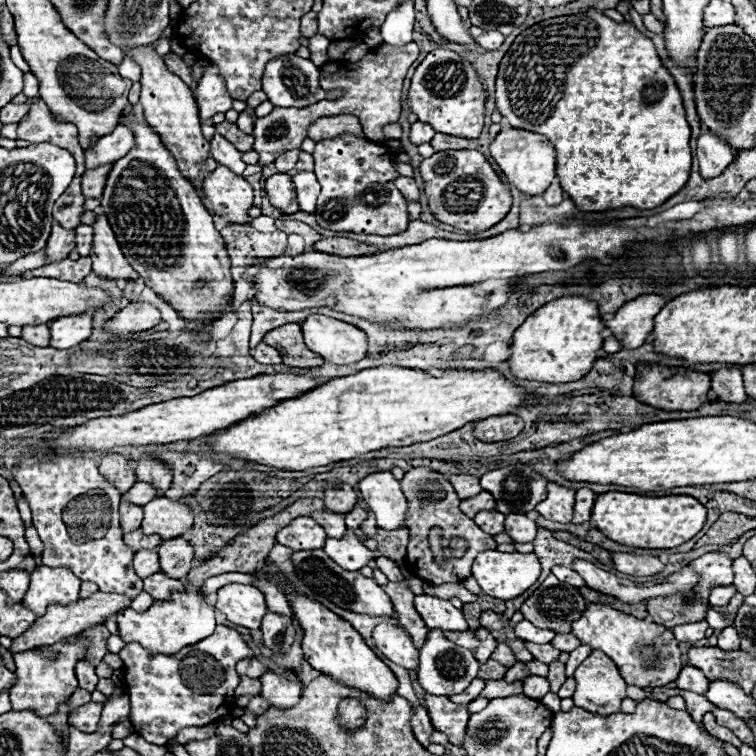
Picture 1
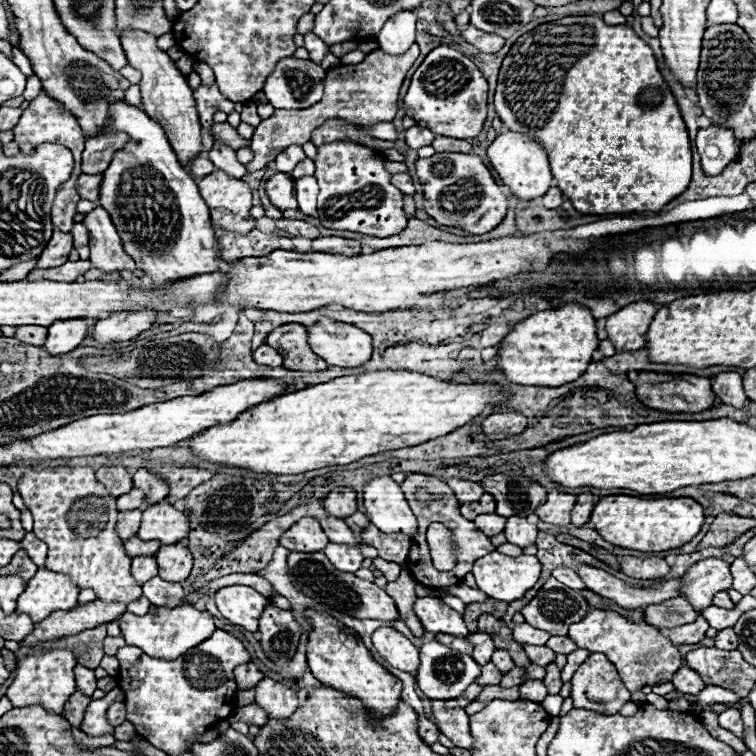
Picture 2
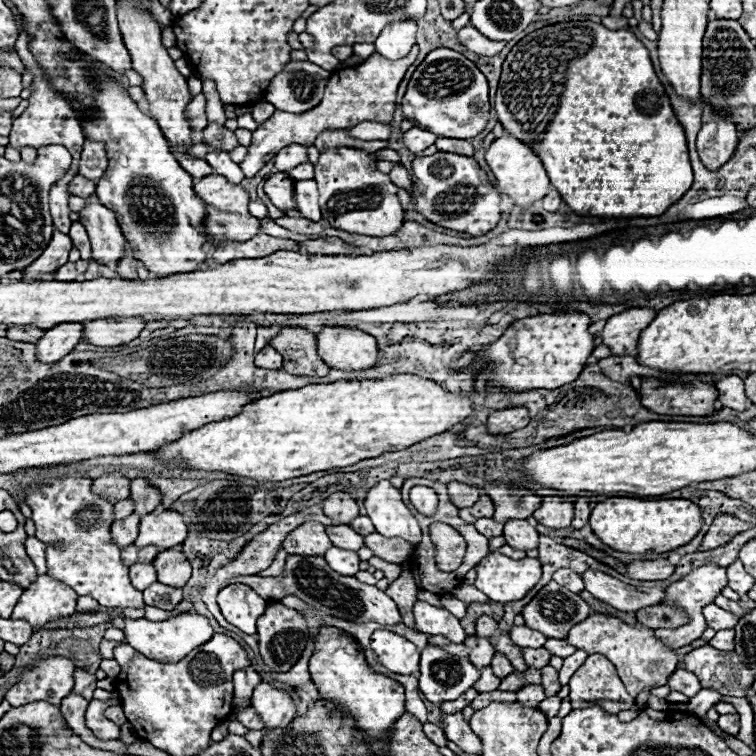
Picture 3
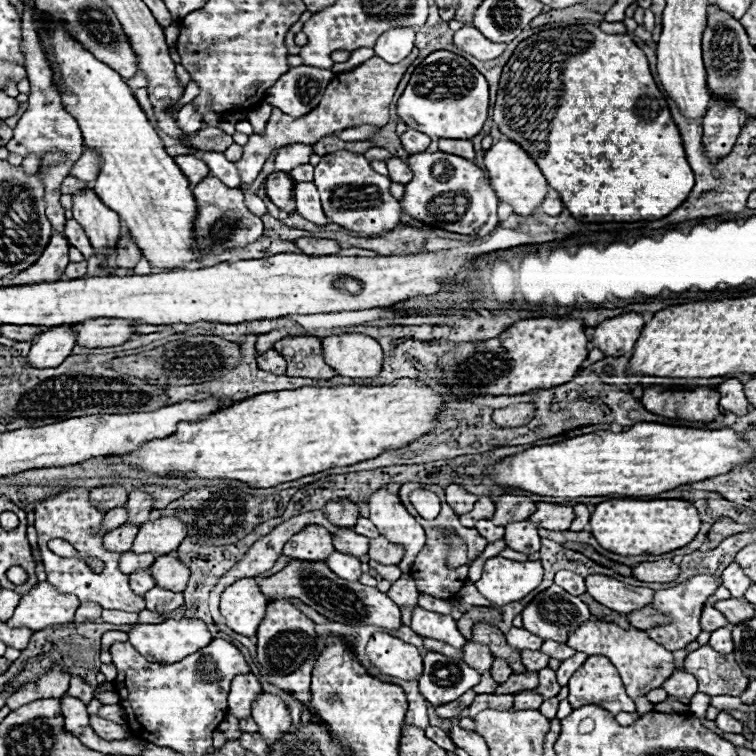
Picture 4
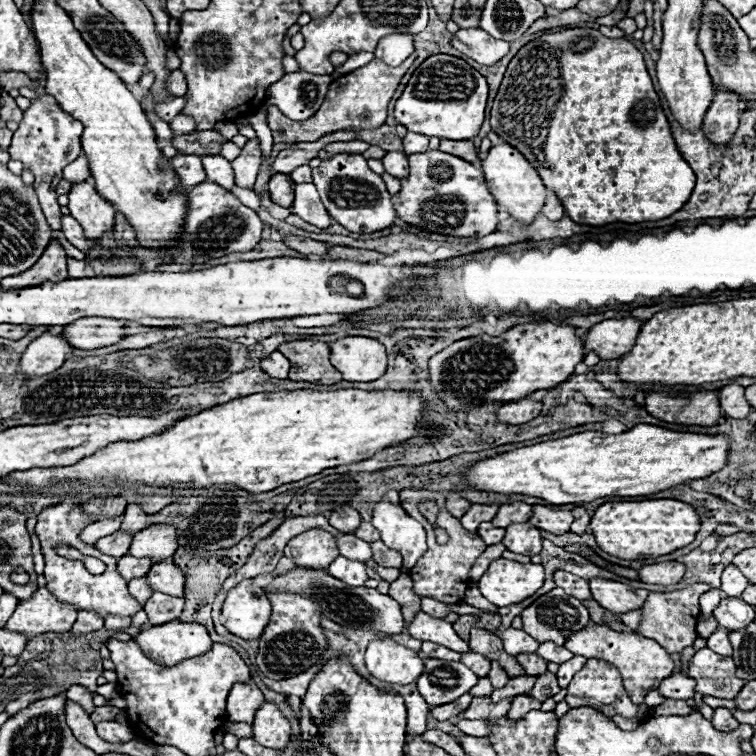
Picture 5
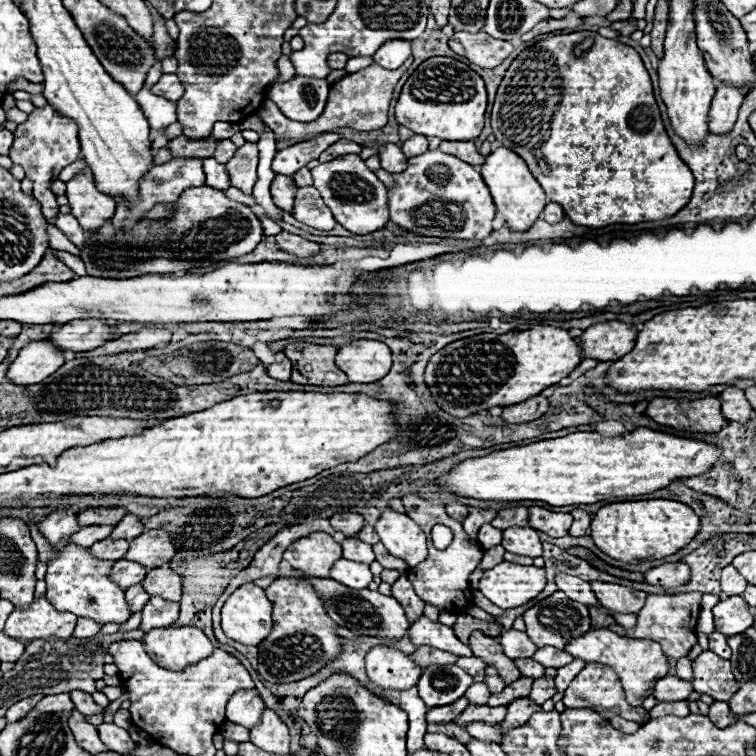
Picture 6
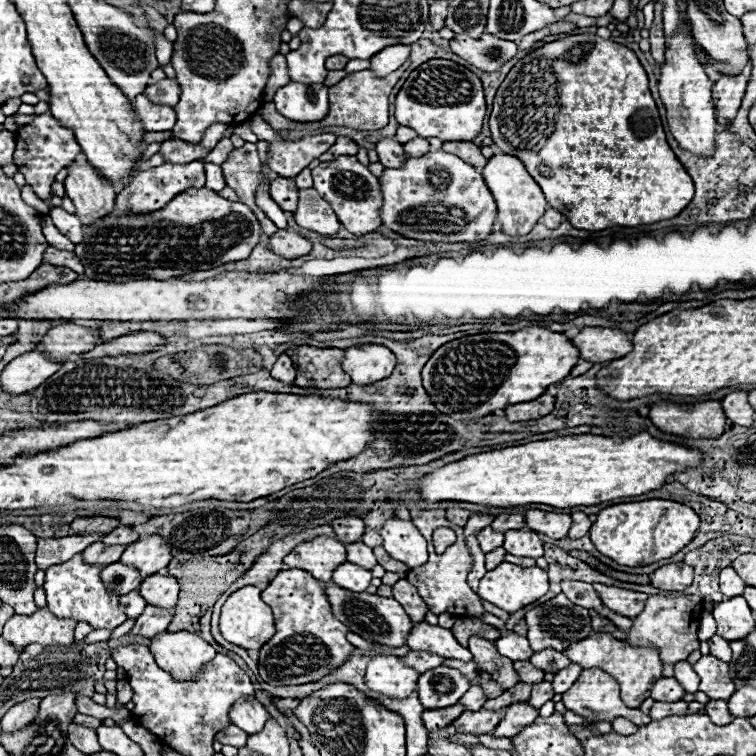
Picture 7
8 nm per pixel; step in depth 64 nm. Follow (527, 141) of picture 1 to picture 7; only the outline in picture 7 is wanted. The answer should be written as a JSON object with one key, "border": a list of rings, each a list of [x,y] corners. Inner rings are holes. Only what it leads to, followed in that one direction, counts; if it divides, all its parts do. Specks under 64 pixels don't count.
{"border":[[[496,154],[482,168],[482,176],[498,202],[498,220],[500,220],[502,232],[508,236],[526,236],[548,210],[548,202],[540,190],[540,186],[526,172],[524,164],[514,156]]]}

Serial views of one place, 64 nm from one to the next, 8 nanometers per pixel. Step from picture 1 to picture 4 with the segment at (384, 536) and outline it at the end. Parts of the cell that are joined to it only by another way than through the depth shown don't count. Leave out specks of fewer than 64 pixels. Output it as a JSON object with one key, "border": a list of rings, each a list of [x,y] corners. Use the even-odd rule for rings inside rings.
{"border":[[[378,536],[376,540],[370,540],[370,552],[368,556],[380,564],[386,564],[386,566],[396,566],[402,556],[404,556],[404,550],[402,546],[396,546],[396,544],[390,544],[386,538]]]}

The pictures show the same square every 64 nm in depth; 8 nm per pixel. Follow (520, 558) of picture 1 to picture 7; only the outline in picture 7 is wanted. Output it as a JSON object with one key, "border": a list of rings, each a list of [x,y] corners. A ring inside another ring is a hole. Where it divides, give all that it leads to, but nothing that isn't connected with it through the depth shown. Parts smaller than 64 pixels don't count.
{"border":[[[502,562],[480,580],[478,596],[506,612],[516,612],[548,592],[548,574],[542,568],[522,568]]]}

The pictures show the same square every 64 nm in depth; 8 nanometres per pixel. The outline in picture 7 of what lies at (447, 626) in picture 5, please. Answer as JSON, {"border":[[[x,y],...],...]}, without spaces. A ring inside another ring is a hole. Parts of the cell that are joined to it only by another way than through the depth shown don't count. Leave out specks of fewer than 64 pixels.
{"border":[[[420,622],[412,628],[406,644],[410,650],[430,652],[430,654],[436,654],[442,658],[454,658],[454,660],[462,660],[462,662],[472,660],[470,650],[460,646],[450,630],[440,628],[440,626],[430,626],[426,622]]]}

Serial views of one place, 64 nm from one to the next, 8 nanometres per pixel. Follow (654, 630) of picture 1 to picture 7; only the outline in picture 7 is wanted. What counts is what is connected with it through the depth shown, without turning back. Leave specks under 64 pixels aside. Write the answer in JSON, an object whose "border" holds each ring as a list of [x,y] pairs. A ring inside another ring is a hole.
{"border":[[[594,632],[588,638],[584,638],[584,642],[576,642],[574,646],[570,646],[564,652],[564,656],[570,658],[570,662],[578,664],[580,668],[606,670],[620,684],[620,696],[628,708],[638,708],[640,706],[638,698],[646,694],[658,678],[662,678],[662,662],[656,648],[634,648],[628,642],[612,638],[610,634]]]}

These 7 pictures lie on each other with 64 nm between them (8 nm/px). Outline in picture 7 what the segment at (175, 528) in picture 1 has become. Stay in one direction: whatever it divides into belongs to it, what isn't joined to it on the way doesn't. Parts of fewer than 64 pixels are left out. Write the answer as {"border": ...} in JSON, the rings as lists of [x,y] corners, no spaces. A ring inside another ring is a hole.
{"border":[[[144,536],[134,544],[128,544],[120,556],[120,562],[136,566],[144,578],[160,572],[172,560],[168,544],[160,536]]]}

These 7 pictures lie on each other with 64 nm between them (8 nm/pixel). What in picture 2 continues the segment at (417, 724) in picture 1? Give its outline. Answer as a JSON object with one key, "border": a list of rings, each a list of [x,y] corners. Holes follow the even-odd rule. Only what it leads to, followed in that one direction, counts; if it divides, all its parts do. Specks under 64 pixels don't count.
{"border":[[[418,718],[418,732],[420,736],[428,742],[428,744],[436,744],[438,742],[438,736],[440,736],[440,730],[434,722],[430,722],[428,718]]]}

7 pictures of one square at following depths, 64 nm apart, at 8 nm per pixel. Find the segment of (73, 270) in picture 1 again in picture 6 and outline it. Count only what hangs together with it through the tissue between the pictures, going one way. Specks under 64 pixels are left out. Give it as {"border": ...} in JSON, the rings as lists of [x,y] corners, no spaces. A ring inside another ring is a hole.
{"border":[[[58,250],[58,252],[56,252],[56,258],[60,258],[68,268],[72,268],[72,270],[76,272],[76,276],[86,276],[84,262],[82,262],[78,256],[74,256],[74,254],[70,254],[70,252],[62,252],[62,250]]]}

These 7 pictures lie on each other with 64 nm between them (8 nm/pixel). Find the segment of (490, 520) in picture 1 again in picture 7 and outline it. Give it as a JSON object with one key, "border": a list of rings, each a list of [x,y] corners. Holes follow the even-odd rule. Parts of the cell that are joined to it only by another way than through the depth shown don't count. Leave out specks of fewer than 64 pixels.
{"border":[[[490,526],[484,528],[484,530],[478,534],[478,544],[480,544],[480,548],[482,548],[484,554],[488,554],[488,552],[492,552],[494,548],[502,546],[502,542],[504,542],[504,534],[494,532]]]}

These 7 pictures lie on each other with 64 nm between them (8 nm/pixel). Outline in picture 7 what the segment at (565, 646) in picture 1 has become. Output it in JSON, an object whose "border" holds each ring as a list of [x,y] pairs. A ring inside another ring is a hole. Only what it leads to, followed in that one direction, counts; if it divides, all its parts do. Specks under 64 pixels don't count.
{"border":[[[554,650],[536,652],[536,654],[530,658],[530,662],[532,662],[536,668],[540,668],[540,670],[544,670],[544,672],[552,672],[552,674],[560,672],[562,668],[566,668],[566,666],[570,664],[564,654],[554,652]]]}

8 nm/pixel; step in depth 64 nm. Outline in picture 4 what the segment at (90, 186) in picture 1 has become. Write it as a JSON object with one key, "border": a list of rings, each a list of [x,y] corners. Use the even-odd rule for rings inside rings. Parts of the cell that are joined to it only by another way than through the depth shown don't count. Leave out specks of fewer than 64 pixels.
{"border":[[[68,176],[68,178],[62,182],[60,192],[62,192],[62,194],[74,194],[74,190],[84,190],[84,186],[88,186],[88,184],[84,184],[82,180],[76,180],[76,178]]]}

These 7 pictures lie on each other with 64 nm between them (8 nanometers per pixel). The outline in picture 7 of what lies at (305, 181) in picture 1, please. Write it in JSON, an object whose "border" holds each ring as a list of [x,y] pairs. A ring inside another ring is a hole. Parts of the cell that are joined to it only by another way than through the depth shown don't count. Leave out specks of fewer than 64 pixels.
{"border":[[[314,188],[300,190],[300,200],[294,218],[302,228],[318,232],[324,238],[334,236],[342,228],[334,210],[328,206],[328,202],[320,198],[320,194],[316,194]]]}

